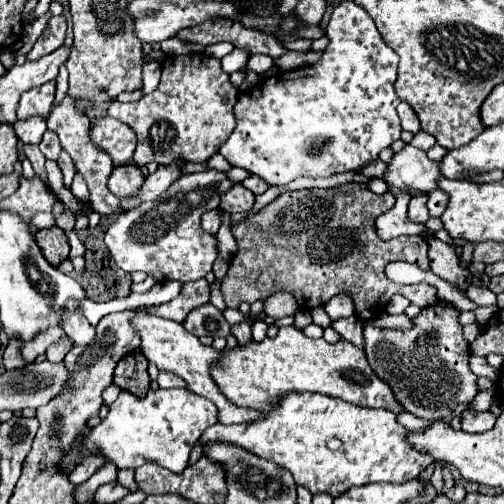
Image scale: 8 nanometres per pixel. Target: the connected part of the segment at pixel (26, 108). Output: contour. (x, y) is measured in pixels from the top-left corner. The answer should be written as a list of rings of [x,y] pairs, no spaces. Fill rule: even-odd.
[[[49,81],[41,87],[33,87],[21,95],[17,117],[27,119],[31,115],[47,115],[55,99],[55,81]]]

